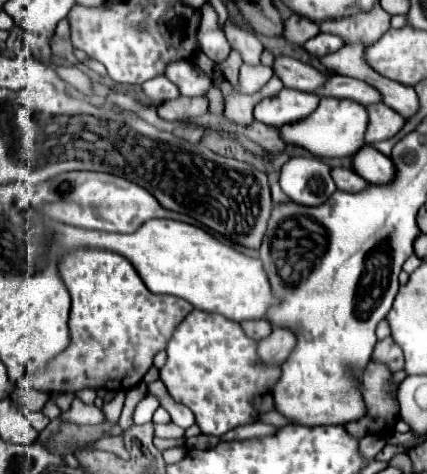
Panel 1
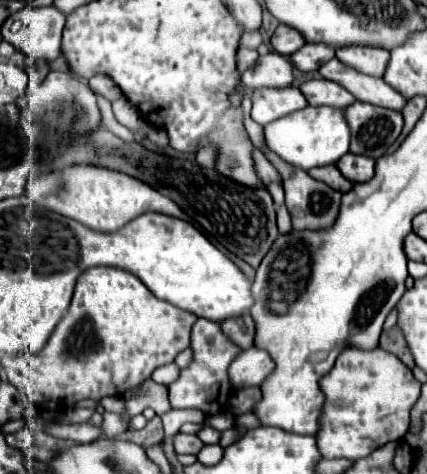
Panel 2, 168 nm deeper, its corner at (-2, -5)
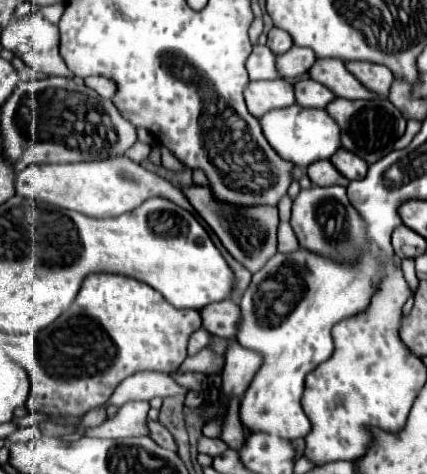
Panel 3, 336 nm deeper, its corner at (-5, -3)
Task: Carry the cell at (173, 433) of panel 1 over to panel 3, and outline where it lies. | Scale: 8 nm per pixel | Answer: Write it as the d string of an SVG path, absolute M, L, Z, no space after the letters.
M202 437L200 443L198 443L198 451L200 451L200 453L206 453L206 455L212 455L212 457L222 455L226 449L228 449L228 445L226 445L222 439Z

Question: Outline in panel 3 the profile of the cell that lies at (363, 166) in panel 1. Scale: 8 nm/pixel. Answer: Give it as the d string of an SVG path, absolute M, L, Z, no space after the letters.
M342 147L330 157L330 161L332 161L332 165L334 165L346 179L362 179L362 177L366 177L368 163L362 161L360 157L356 157L354 153L342 149Z

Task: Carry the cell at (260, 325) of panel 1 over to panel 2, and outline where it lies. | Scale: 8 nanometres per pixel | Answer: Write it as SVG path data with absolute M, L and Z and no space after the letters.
M251 315L227 319L221 323L221 327L223 331L227 331L227 335L231 335L231 339L235 339L235 343L239 343L239 347L249 349L255 345L255 321L251 319Z

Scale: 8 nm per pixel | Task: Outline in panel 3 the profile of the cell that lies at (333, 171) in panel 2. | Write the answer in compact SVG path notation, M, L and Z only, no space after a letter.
M316 161L308 165L308 177L312 185L318 185L318 187L330 187L330 185L346 187L350 183L346 177L342 177L342 173L336 171L336 167L330 161Z

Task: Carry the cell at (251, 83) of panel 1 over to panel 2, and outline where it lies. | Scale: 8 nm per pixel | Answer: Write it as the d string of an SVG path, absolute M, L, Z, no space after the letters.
M241 47L241 49L237 51L237 69L239 69L241 75L243 75L255 61L257 61L257 51L245 49L245 47Z

